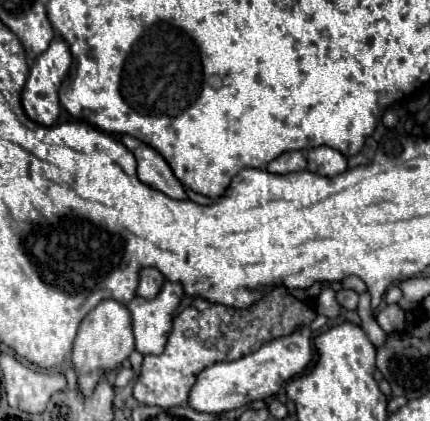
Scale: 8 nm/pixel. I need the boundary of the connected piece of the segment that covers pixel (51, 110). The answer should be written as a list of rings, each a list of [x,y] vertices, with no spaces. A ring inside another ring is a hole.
[[[53,40],[49,44],[49,48],[35,60],[35,64],[31,66],[31,72],[29,72],[29,78],[25,82],[25,88],[23,88],[23,108],[27,112],[27,116],[33,120],[33,122],[39,122],[43,126],[53,126],[59,112],[61,112],[61,104],[59,104],[59,86],[69,70],[73,62],[73,56],[71,56],[71,50],[69,50],[69,44],[65,40]]]

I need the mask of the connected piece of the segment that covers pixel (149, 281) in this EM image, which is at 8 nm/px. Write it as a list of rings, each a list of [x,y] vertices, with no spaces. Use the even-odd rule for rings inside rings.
[[[141,268],[139,270],[139,286],[137,294],[143,298],[155,298],[163,286],[163,274],[157,268]]]

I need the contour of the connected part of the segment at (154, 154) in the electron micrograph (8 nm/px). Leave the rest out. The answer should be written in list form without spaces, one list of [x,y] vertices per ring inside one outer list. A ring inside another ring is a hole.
[[[123,134],[119,142],[137,158],[137,174],[143,184],[167,194],[169,198],[179,198],[179,200],[187,198],[183,184],[175,178],[165,158],[157,150],[153,150],[151,146],[129,134]]]

